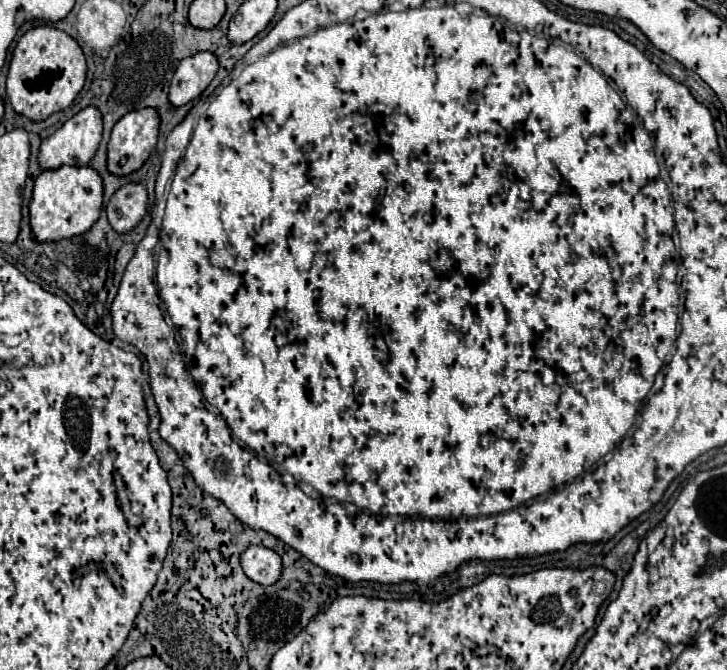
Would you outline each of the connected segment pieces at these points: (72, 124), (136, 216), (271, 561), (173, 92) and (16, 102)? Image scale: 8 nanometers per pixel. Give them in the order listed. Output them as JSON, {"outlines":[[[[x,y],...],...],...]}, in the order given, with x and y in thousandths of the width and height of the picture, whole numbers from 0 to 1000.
{"outlines":[[[[127,158],[110,164],[102,176],[96,176],[85,191],[80,191],[72,203],[58,209],[52,224],[52,242],[58,254],[80,254],[85,248],[121,248],[127,233],[135,224],[140,206],[140,170]]],[[[173,275],[157,287],[146,307],[149,331],[162,349],[179,346],[201,319],[204,290],[198,275]]],[[[344,815],[333,824],[330,830],[330,842],[336,857],[349,866],[352,872],[363,872],[371,875],[385,863],[385,830],[363,815]]],[[[278,78],[261,87],[253,87],[245,104],[239,107],[239,116],[234,125],[234,137],[231,137],[234,155],[245,161],[270,149],[278,140],[278,134],[286,131],[297,107],[300,107],[300,90],[294,87],[294,81]]],[[[72,39],[39,45],[22,66],[11,101],[8,140],[22,170],[44,182],[58,182],[69,170],[91,164],[110,140],[118,119],[118,87],[113,72],[91,48]]]]}

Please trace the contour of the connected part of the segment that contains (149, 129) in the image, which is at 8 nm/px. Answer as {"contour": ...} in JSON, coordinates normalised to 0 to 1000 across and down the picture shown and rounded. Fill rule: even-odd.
{"contour":[[[184,164],[168,173],[149,212],[149,257],[176,263],[195,251],[217,209],[217,167]]]}

